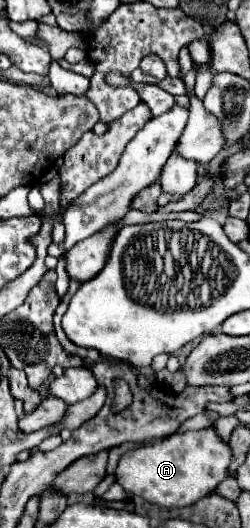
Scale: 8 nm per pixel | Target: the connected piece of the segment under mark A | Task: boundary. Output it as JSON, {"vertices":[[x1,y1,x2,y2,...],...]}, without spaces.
{"vertices":[[210,427,202,431,176,433,160,443,126,451,118,461,114,477,124,491,134,493,144,501,158,505,160,509,180,509,194,505,196,501,212,493,226,479,230,461,230,445,224,443]]}

